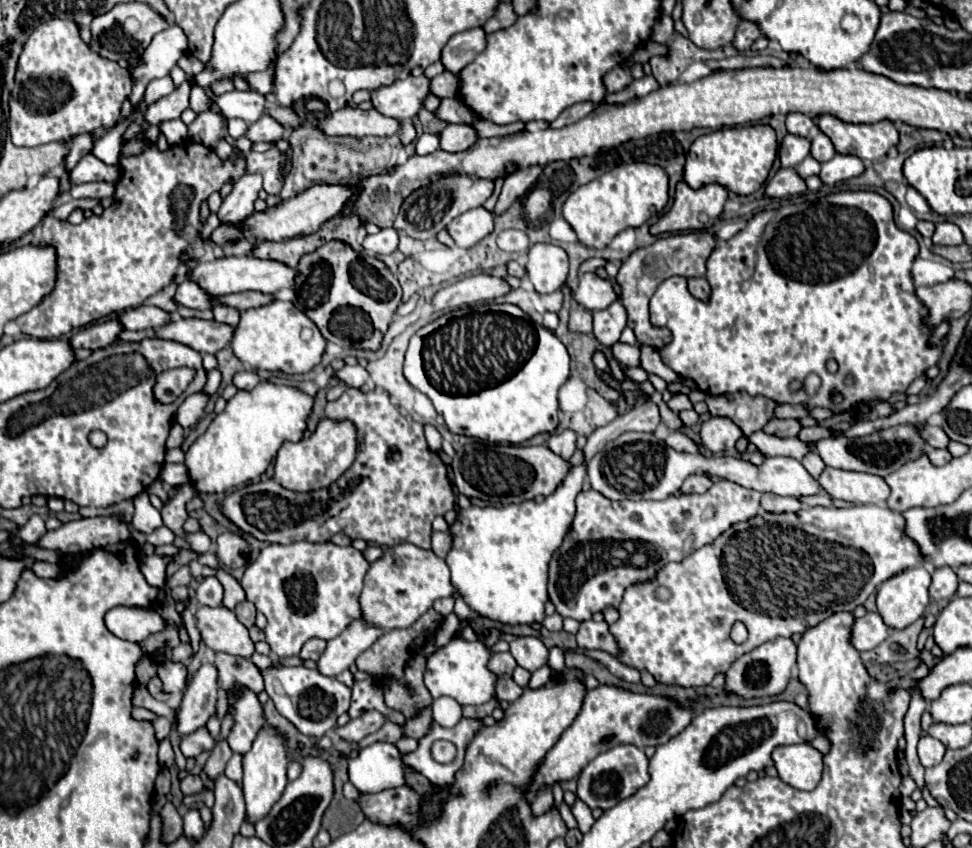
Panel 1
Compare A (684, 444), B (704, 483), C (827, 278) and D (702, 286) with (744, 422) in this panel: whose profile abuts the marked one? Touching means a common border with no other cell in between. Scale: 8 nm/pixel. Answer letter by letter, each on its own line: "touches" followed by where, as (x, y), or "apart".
A: apart
B: apart
C: touches (747, 393)
D: apart

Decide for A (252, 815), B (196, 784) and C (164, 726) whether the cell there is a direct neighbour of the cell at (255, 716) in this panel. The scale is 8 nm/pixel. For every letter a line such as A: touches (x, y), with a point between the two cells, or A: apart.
A: touches (254, 740)
B: apart
C: apart

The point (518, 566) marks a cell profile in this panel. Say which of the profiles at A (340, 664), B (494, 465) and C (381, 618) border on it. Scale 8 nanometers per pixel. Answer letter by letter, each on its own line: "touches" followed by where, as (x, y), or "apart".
A: apart
B: touches (510, 503)
C: touches (450, 575)

